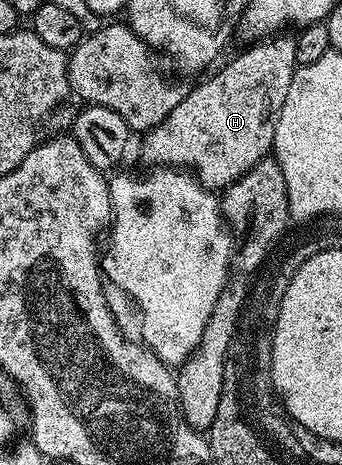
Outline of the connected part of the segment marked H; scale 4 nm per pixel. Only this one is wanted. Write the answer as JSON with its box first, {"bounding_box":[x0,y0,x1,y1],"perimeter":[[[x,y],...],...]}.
{"bounding_box":[140,34,299,190],"perimeter":[[[281,34],[276,38],[266,38],[260,42],[253,42],[248,45],[246,52],[241,52],[226,68],[218,70],[214,76],[206,75],[198,88],[193,88],[184,93],[179,102],[179,106],[175,106],[175,110],[171,114],[167,114],[167,118],[163,122],[159,122],[159,126],[149,129],[140,137],[141,140],[141,156],[146,160],[149,166],[184,166],[188,171],[196,176],[199,183],[204,188],[210,190],[224,190],[229,185],[234,184],[243,174],[247,174],[247,170],[251,170],[260,160],[266,159],[272,153],[273,139],[275,138],[275,122],[279,122],[279,110],[283,110],[283,102],[287,102],[287,90],[291,90],[291,78],[293,73],[297,71],[299,65],[297,62],[297,41],[292,35]]]}

